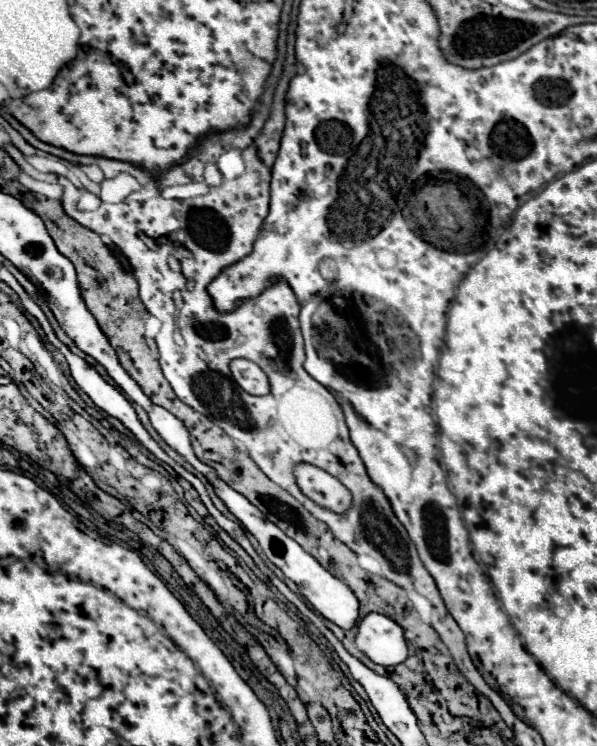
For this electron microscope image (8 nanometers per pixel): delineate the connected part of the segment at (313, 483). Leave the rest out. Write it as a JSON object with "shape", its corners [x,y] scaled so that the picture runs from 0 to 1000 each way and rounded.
{"shape":[[[496,622],[492,638],[506,662],[546,684],[580,686],[590,676],[590,665],[578,658],[578,651],[559,638],[523,622]]]}

